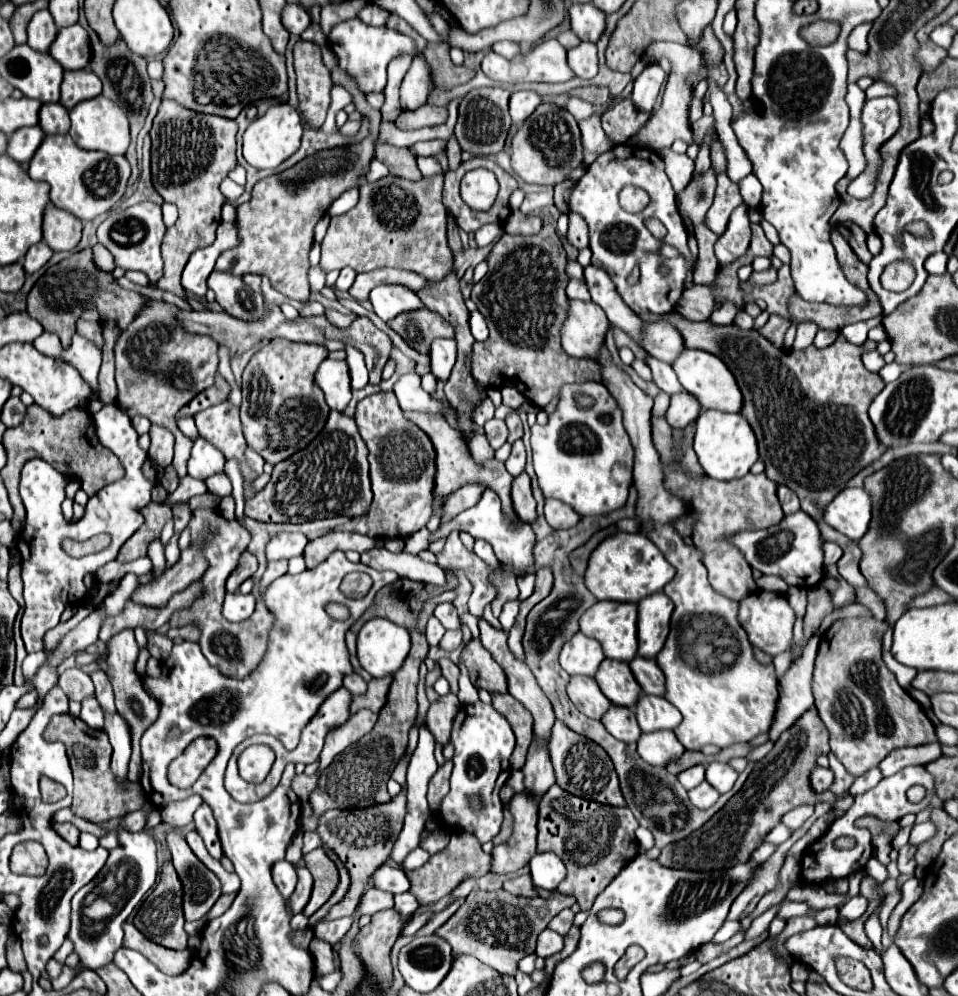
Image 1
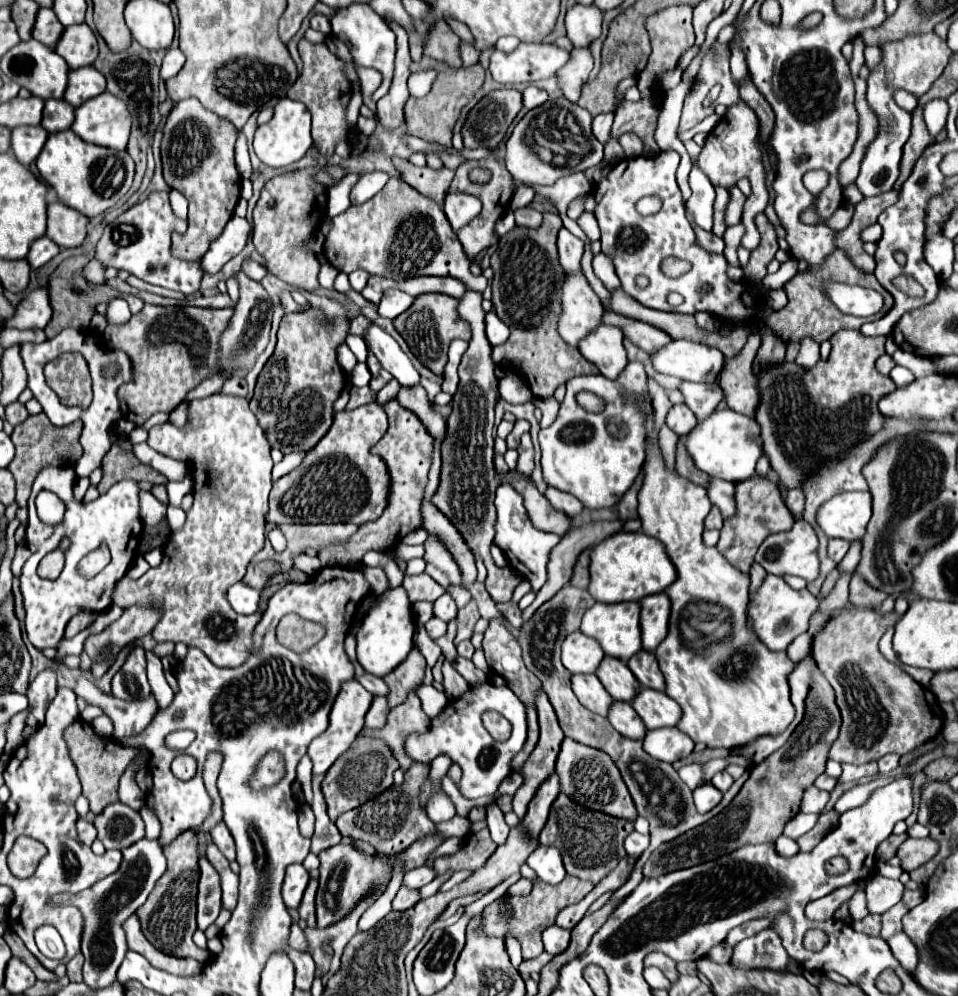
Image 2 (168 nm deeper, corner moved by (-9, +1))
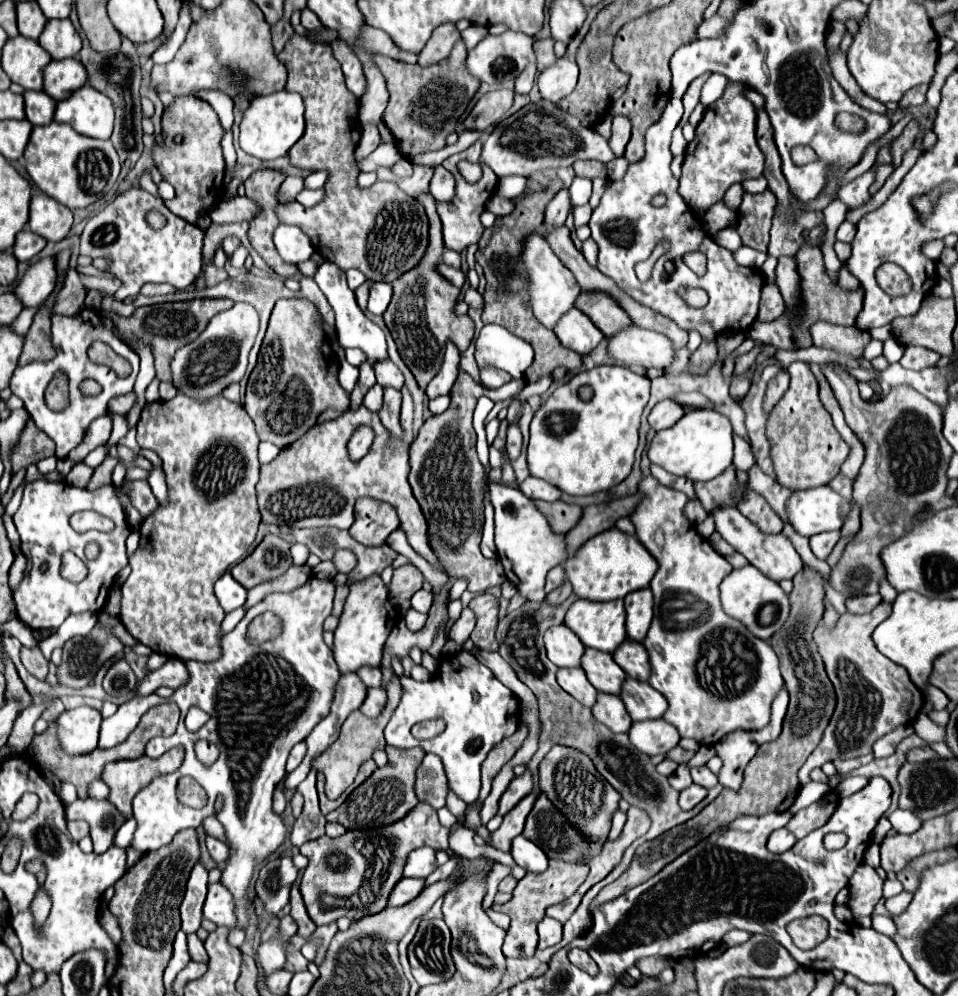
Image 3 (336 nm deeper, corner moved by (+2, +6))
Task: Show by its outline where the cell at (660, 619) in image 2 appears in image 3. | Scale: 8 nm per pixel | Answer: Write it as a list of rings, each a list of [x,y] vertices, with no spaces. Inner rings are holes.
[[[640,589],[632,591],[624,597],[624,607],[626,607],[626,633],[632,641],[644,641],[650,623],[652,623],[652,591]]]

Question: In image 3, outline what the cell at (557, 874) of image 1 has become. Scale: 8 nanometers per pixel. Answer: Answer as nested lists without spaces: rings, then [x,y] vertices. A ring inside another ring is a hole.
[[[518,835],[514,841],[512,841],[512,851],[510,855],[514,857],[514,861],[530,871],[530,873],[542,873],[544,869],[548,869],[548,857],[544,855],[544,851],[532,843],[530,839],[526,839],[524,835]]]

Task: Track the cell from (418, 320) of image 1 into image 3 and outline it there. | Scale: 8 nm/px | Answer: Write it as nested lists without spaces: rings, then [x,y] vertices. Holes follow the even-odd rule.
[[[422,193],[416,199],[424,205],[426,215],[430,219],[428,255],[424,255],[424,263],[420,263],[420,267],[414,267],[404,277],[396,279],[396,283],[392,283],[394,297],[392,297],[392,303],[388,305],[388,309],[384,311],[384,321],[396,341],[400,357],[404,359],[408,369],[414,373],[418,385],[422,389],[426,389],[426,385],[432,381],[432,377],[440,369],[446,339],[452,339],[460,351],[466,351],[474,337],[474,321],[468,315],[454,313],[454,309],[458,305],[460,289],[452,287],[452,283],[444,281],[442,275],[436,275],[436,263],[444,251],[442,223],[436,213],[436,201],[430,193]]]

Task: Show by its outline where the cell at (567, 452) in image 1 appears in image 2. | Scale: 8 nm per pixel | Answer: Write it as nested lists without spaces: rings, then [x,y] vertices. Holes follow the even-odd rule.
[[[629,362],[619,380],[608,380],[601,374],[577,376],[567,382],[567,394],[561,402],[555,422],[539,432],[543,478],[549,486],[577,496],[587,508],[611,508],[631,488],[645,460],[645,428],[643,412],[627,400],[627,390],[645,396],[647,374],[641,362]],[[589,390],[603,398],[603,412],[587,412],[577,404],[577,394]]]

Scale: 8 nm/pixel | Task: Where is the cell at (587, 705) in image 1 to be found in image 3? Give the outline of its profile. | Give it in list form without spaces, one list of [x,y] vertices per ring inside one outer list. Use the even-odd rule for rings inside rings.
[[[580,667],[558,669],[558,685],[586,707],[592,707],[596,703],[598,691],[590,685],[590,681],[586,679],[586,675]]]

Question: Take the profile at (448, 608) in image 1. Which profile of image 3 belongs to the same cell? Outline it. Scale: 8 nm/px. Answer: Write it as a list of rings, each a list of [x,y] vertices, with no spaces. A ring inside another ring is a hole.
[[[420,589],[420,591],[416,591],[414,597],[412,597],[412,607],[414,607],[416,611],[420,611],[420,613],[428,613],[430,607],[432,607],[432,599],[434,599],[432,591]]]

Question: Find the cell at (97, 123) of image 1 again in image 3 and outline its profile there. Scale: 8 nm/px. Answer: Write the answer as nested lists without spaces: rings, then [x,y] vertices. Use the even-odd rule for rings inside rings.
[[[84,85],[68,99],[56,105],[54,121],[72,125],[80,135],[94,139],[110,139],[114,127],[112,101],[90,85]]]

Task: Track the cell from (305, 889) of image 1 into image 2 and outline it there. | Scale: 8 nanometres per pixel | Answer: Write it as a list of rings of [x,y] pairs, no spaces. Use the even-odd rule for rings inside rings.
[[[309,880],[307,890],[303,894],[301,906],[299,906],[299,916],[307,922],[309,928],[315,928],[315,892],[317,892],[317,880]]]

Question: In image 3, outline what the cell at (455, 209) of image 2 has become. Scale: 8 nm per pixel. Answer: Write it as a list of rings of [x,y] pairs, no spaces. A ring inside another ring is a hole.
[[[438,165],[434,171],[434,177],[430,181],[430,193],[440,203],[450,203],[454,199],[454,177]]]

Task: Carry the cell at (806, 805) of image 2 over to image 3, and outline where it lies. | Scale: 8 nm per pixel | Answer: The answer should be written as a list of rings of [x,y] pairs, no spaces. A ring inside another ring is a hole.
[[[882,601],[878,607],[864,615],[854,615],[850,611],[842,613],[834,627],[826,627],[822,621],[816,625],[814,643],[826,665],[828,679],[834,685],[836,709],[820,745],[798,771],[800,787],[810,783],[810,771],[814,767],[822,767],[826,761],[834,759],[852,759],[872,753],[876,739],[884,737],[888,731],[894,731],[900,725],[910,725],[916,713],[922,711],[924,695],[910,681],[908,671],[884,657],[872,641],[874,627],[880,625],[890,613],[892,605]]]

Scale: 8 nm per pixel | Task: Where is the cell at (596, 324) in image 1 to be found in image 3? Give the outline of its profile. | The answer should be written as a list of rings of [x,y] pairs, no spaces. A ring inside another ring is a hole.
[[[538,233],[530,235],[524,243],[524,265],[528,267],[528,275],[530,275],[530,303],[532,303],[534,315],[546,329],[554,329],[554,325],[560,321],[560,317],[574,307],[574,303],[580,295],[580,287],[578,287],[572,271],[568,271],[568,267],[564,267],[564,263],[558,259],[558,255],[550,249],[548,241]]]

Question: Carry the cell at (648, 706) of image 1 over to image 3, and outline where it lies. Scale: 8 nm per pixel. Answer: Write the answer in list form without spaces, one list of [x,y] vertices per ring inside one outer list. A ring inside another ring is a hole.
[[[636,679],[624,681],[620,699],[624,701],[624,705],[626,705],[626,709],[634,721],[660,719],[668,709],[664,695],[660,695],[648,683],[642,683]]]

